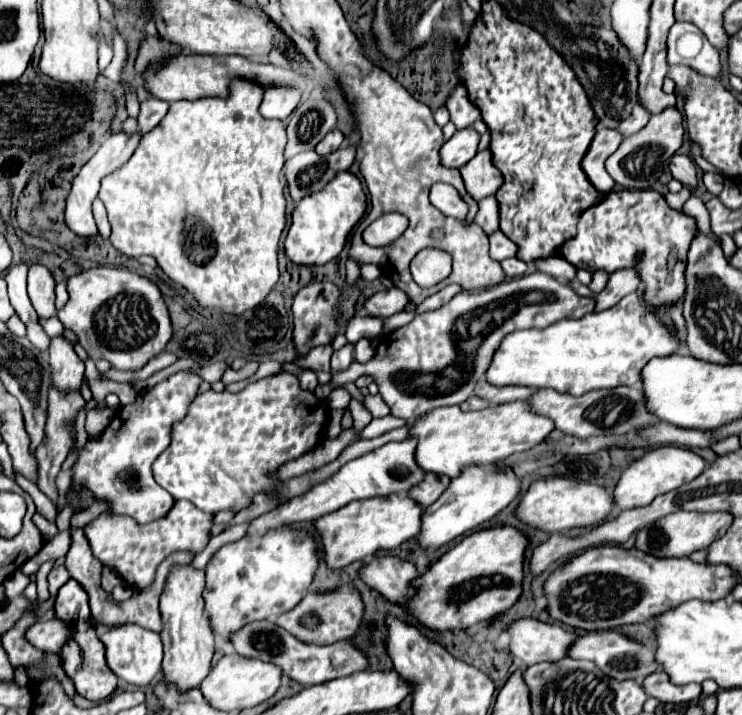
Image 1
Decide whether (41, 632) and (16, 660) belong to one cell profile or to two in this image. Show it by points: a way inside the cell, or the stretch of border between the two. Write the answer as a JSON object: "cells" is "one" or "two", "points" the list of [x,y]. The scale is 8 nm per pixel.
{"cells":"two","points":[[39,618],[38,622],[34,623],[31,626],[31,628],[29,628],[29,630],[26,631],[26,639],[36,649],[42,651]]}

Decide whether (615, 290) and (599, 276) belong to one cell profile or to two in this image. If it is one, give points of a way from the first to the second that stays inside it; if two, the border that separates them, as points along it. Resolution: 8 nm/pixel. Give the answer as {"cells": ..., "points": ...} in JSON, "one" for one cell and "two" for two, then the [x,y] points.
{"cells":"two","points":[[594,293],[599,293],[601,290],[605,289],[610,273]]}

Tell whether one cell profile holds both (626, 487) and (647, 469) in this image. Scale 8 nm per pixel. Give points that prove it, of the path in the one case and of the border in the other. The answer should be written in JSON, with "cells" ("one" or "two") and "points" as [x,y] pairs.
{"cells":"one","points":[[640,480]]}

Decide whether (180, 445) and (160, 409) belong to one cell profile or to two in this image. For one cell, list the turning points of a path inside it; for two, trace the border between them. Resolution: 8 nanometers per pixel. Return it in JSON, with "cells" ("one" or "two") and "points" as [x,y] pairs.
{"cells":"two","points":[[176,501],[167,490],[157,484],[152,467],[155,460],[169,447],[174,425],[187,417],[191,402],[194,402],[194,399],[198,396]]}

